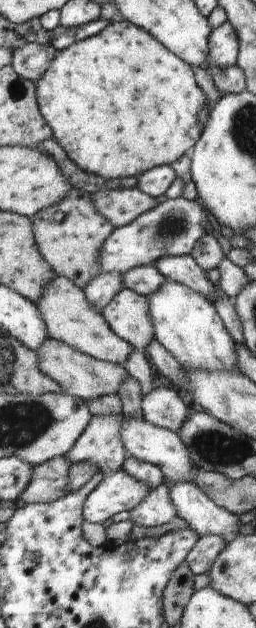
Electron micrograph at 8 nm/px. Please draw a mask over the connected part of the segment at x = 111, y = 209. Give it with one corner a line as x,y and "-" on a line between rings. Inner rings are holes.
134,187
132,189
102,189
91,194
94,206
116,227
130,225
135,218
154,209
158,202
154,197

